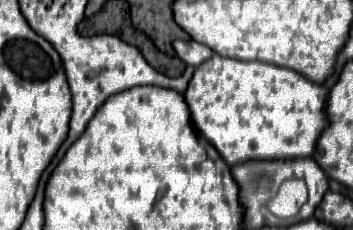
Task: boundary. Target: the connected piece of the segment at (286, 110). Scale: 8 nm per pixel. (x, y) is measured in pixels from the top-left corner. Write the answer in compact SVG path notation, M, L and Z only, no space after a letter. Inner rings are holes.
M213 55L209 61L199 65L185 91L185 101L189 105L195 129L221 153L229 167L245 163L249 159L313 157L317 139L329 125L329 119L325 115L327 97L329 91L323 85L297 75L291 69L281 69L277 65L261 61L237 61L221 55Z

